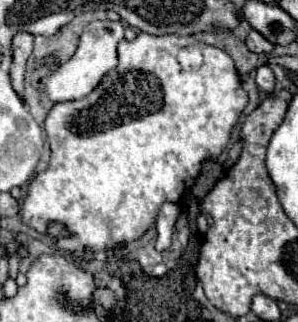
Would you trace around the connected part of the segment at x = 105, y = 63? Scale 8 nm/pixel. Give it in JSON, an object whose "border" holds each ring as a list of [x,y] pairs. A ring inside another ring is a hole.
{"border":[[[95,20],[89,22],[81,34],[81,42],[77,52],[61,64],[53,74],[45,78],[45,90],[51,102],[67,102],[67,100],[79,100],[87,96],[101,78],[117,66],[117,44],[123,40],[123,22],[111,22],[111,20]]]}

